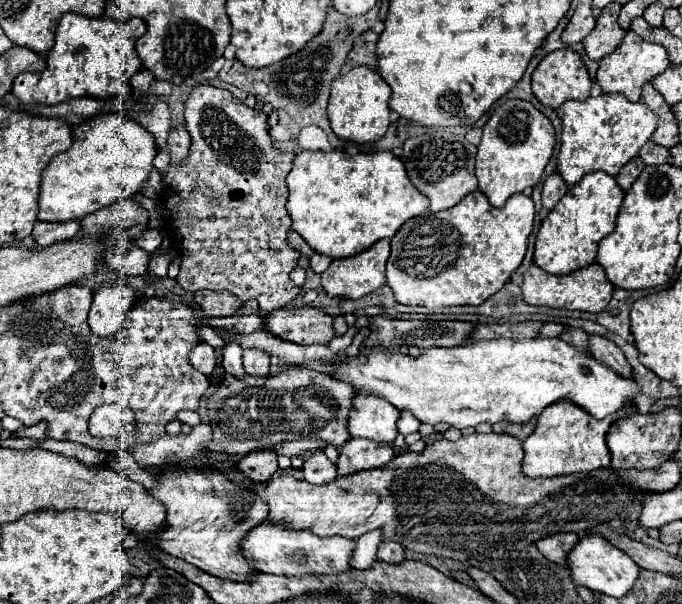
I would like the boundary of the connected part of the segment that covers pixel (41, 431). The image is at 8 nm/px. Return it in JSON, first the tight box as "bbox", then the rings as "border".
{"bbox":[13,424,47,440],"border":[[[37,424],[37,426],[29,426],[29,428],[23,428],[13,433],[14,437],[18,438],[33,438],[33,440],[47,440],[47,434],[45,434],[45,426],[43,424]]]}

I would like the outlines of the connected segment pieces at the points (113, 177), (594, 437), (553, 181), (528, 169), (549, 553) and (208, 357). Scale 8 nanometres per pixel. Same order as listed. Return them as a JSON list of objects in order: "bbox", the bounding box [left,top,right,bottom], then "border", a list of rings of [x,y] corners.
[{"bbox":[37,112,157,222],"border":[[[109,112],[85,120],[73,126],[73,136],[73,146],[57,154],[47,172],[43,172],[37,214],[43,222],[81,220],[91,212],[131,198],[141,192],[153,170],[153,158],[157,156],[155,138],[139,122],[125,120],[123,114]]]},{"bbox":[523,398,637,478],"border":[[[567,398],[559,400],[557,404],[551,404],[549,408],[545,408],[541,412],[535,432],[523,442],[523,448],[525,448],[523,472],[525,472],[525,476],[529,476],[529,478],[561,476],[561,474],[609,468],[611,452],[607,448],[607,432],[613,422],[633,416],[633,414],[637,414],[637,408],[633,404],[625,404],[617,414],[597,420]]]},{"bbox":[543,172,567,210],"border":[[[557,172],[547,176],[547,180],[543,182],[543,208],[551,210],[565,192],[567,192],[567,184],[563,182],[563,178]]]},{"bbox":[475,100,557,206],"border":[[[507,100],[505,104],[497,106],[483,126],[483,138],[477,152],[475,172],[479,190],[493,206],[503,206],[509,196],[533,188],[555,150],[555,142],[557,138],[549,118],[541,114],[531,102]]]},{"bbox":[537,534,579,566],"border":[[[553,534],[537,542],[537,548],[555,564],[567,566],[567,556],[571,548],[577,544],[579,536],[577,534]]]},{"bbox":[189,342,217,376],"border":[[[201,342],[193,348],[193,352],[189,354],[189,362],[193,364],[193,368],[197,368],[201,374],[211,376],[217,364],[217,356],[215,356],[215,348],[211,348],[207,342]]]}]

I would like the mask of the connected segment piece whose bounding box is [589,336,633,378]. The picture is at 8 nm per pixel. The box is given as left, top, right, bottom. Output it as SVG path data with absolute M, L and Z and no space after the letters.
M591 336L591 346L589 346L589 354L599 360L603 366L611 368L613 372L625 376L625 378L633 378L633 368L629 366L629 362L625 360L623 352L607 338L601 336Z

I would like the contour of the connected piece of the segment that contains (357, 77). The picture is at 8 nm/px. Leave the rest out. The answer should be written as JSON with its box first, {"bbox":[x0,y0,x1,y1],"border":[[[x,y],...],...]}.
{"bbox":[329,66,391,142],"border":[[[355,66],[347,74],[341,74],[333,80],[331,96],[329,96],[329,120],[333,132],[343,140],[353,142],[375,142],[379,140],[389,126],[389,102],[391,88],[381,78],[379,72],[367,66]]]}

